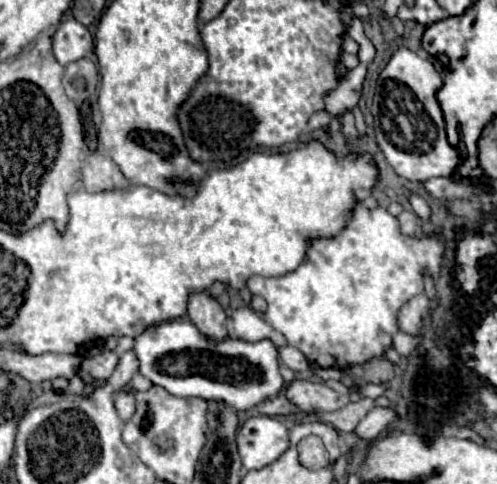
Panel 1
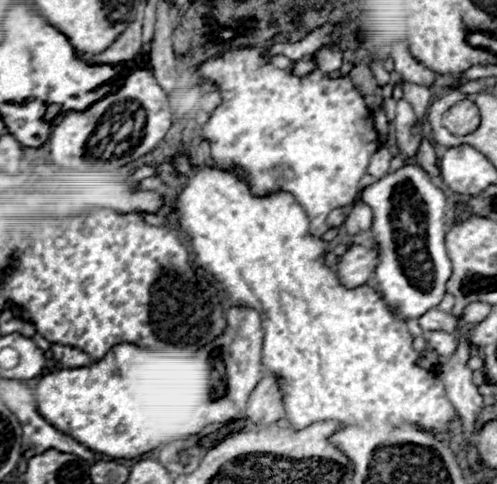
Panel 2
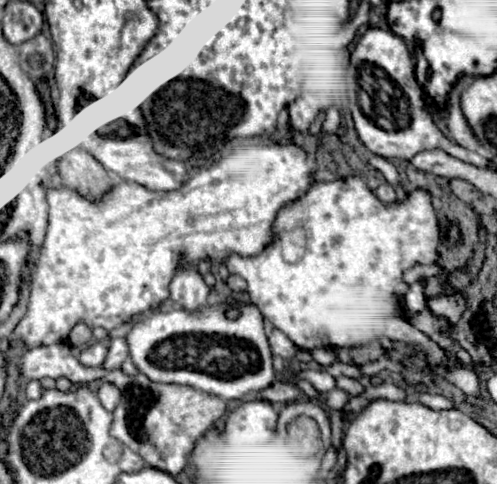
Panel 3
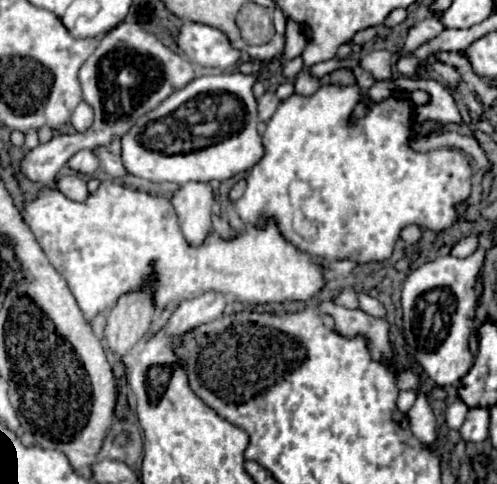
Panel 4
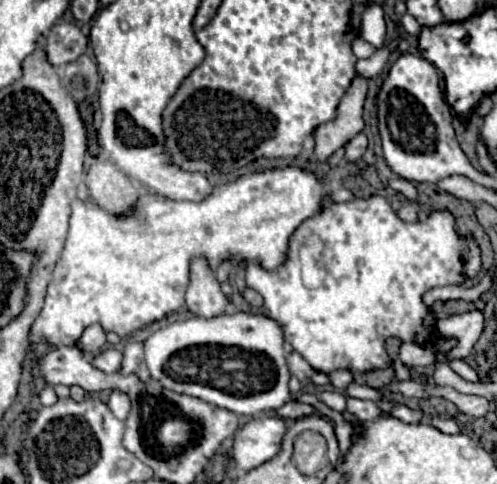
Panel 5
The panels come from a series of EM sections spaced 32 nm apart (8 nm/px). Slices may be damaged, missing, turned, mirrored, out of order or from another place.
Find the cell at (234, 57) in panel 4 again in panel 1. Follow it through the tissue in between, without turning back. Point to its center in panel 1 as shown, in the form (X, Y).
(262, 441)

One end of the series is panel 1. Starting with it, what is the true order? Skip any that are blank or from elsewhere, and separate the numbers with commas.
1, 2, 3, 5, 4

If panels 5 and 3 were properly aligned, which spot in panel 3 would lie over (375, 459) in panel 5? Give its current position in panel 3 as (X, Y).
(367, 439)

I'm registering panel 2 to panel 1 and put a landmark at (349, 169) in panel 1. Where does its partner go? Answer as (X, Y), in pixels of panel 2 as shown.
(180, 173)

